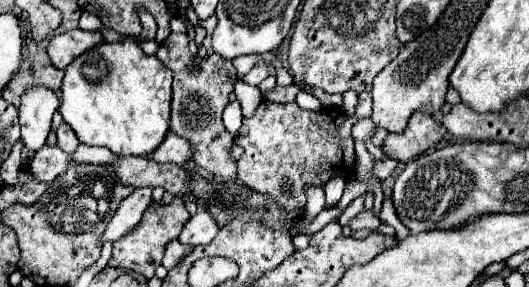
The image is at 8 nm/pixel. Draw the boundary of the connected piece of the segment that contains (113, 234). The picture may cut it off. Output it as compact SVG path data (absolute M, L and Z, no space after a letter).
M137 187L127 199L121 201L113 219L105 227L99 243L103 245L105 241L117 241L125 233L129 233L139 223L139 219L143 215L143 209L147 209L149 203L151 203L151 189Z

